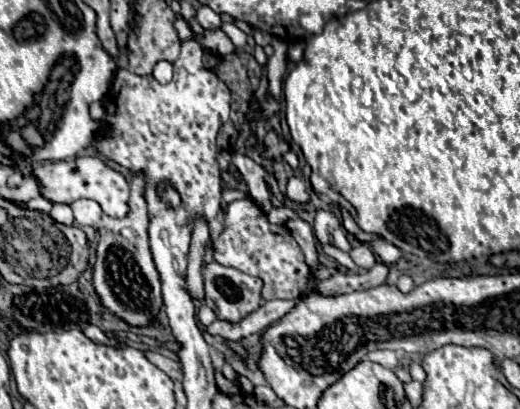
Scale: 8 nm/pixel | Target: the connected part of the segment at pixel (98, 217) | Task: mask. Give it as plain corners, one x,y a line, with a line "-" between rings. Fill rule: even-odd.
135,175
131,181
129,213
123,219
111,219
91,199
79,199
71,203
75,221
79,225
91,225
99,231
97,261
93,267
93,287
103,307
131,327
151,327
161,311
161,281
151,259
147,237
147,207
143,199
143,177

